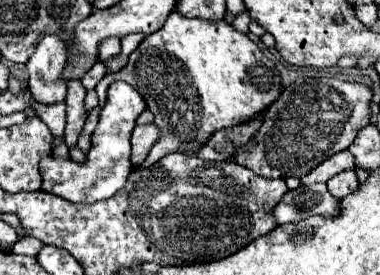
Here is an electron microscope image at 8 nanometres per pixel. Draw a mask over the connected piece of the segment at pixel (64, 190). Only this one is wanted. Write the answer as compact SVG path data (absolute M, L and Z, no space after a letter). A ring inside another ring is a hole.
M113 82L107 90L107 100L101 108L99 122L91 134L91 148L85 156L85 162L75 162L71 158L57 158L53 154L41 158L39 172L43 178L41 190L59 196L63 200L69 200L73 204L93 204L99 200L111 198L115 192L119 192L129 172L133 170L129 158L131 158L131 132L135 128L137 116L145 110L143 98L133 90L133 86L125 82Z

